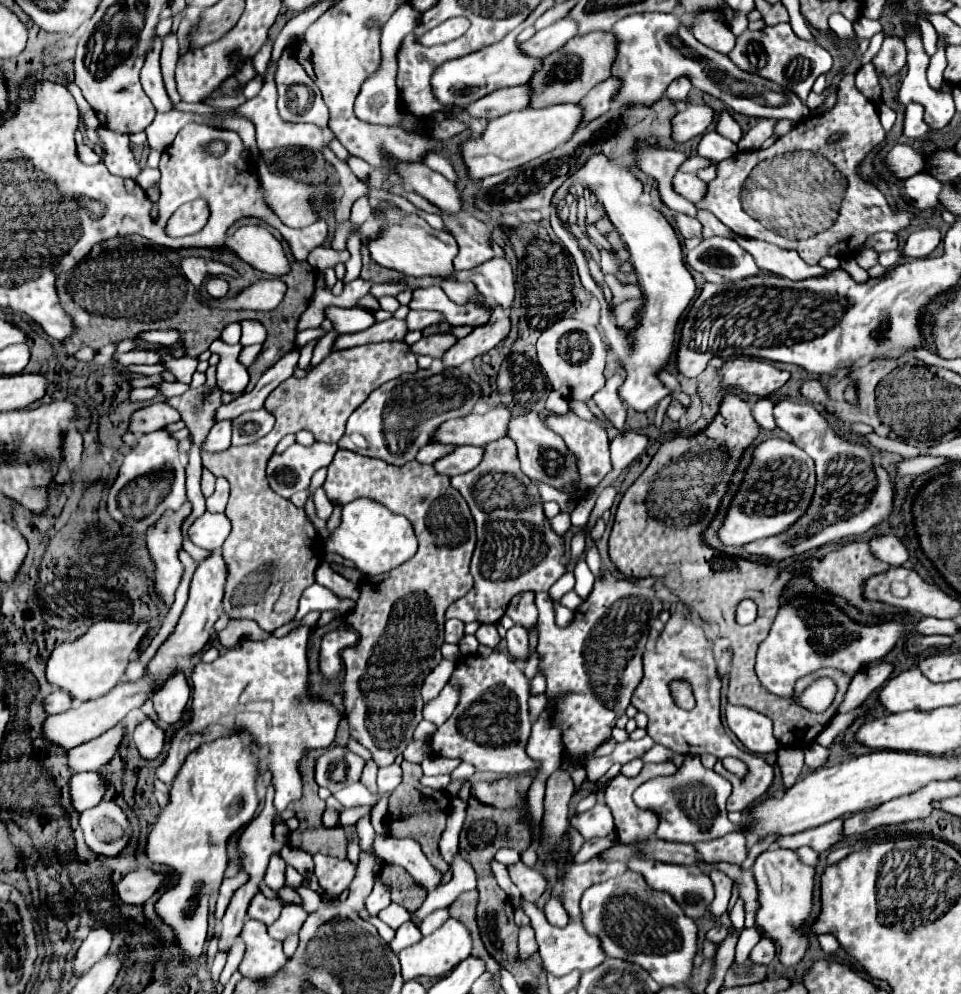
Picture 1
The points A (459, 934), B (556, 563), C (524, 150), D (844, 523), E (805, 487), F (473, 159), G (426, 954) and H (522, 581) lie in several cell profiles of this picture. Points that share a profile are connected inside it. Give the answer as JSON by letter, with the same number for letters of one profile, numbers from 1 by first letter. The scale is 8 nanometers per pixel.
{"A":1,"B":2,"C":3,"D":4,"E":5,"F":3,"G":1,"H":2}

